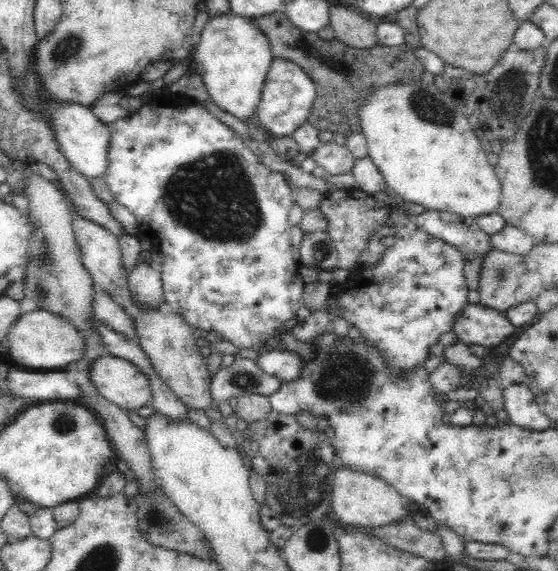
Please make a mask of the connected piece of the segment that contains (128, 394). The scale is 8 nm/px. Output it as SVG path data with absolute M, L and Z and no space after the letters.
M101 355L90 363L88 378L94 384L94 391L115 406L136 410L150 405L150 384L130 361Z

